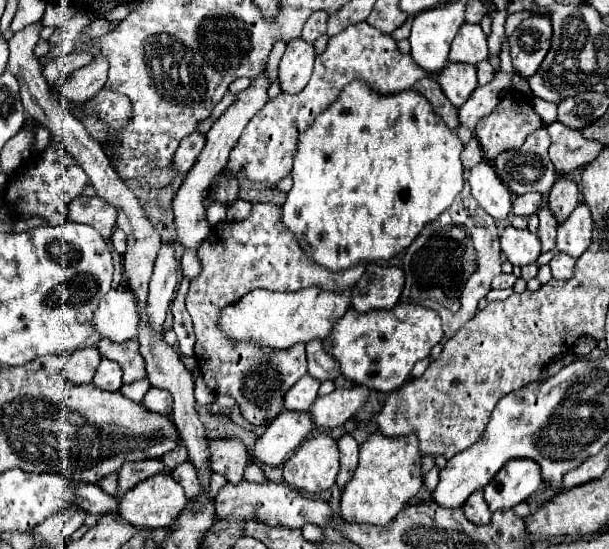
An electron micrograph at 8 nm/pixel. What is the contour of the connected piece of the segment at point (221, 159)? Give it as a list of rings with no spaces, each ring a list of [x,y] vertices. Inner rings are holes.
[[[261,73],[259,77],[253,79],[251,87],[241,91],[239,93],[239,99],[237,103],[233,103],[215,123],[213,127],[209,129],[209,133],[205,135],[207,137],[207,143],[205,143],[205,149],[201,151],[197,163],[191,167],[185,183],[181,185],[181,189],[177,191],[175,195],[175,201],[173,201],[173,211],[175,211],[175,229],[177,229],[177,241],[185,247],[185,249],[197,249],[205,239],[207,239],[207,233],[211,231],[209,225],[207,225],[207,219],[205,219],[205,209],[203,209],[203,191],[213,183],[213,179],[225,169],[227,161],[229,161],[229,151],[235,147],[241,131],[245,129],[245,125],[251,121],[251,117],[267,103],[267,77],[265,73]]]

